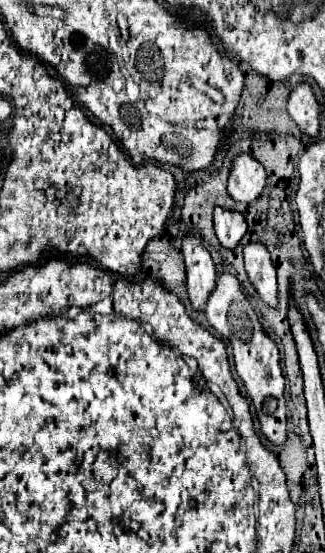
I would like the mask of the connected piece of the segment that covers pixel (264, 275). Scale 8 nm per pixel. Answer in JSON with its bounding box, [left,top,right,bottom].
[243,240,277,306]

